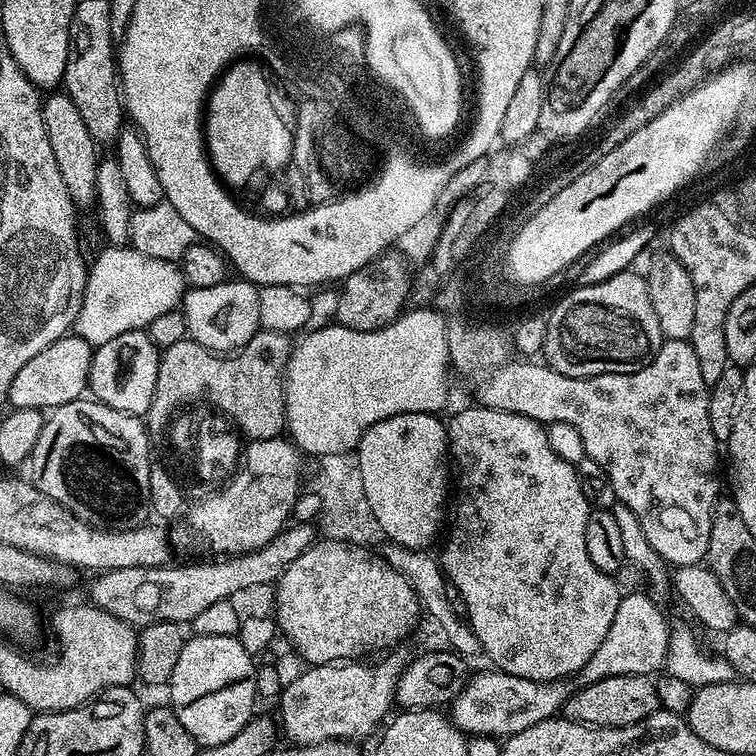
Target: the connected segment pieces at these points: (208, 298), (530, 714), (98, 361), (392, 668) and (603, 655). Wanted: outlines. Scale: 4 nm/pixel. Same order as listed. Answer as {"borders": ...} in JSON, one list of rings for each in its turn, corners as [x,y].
{"borders":[[[[229,278],[218,286],[189,287],[182,301],[182,311],[184,317],[188,319],[188,336],[217,354],[232,354],[244,348],[250,342],[250,338],[254,338],[262,328],[259,320],[259,314],[262,311],[260,292],[261,289],[257,285],[243,278]]],[[[499,670],[480,672],[471,677],[464,688],[451,700],[450,719],[469,737],[491,736],[507,738],[534,726],[543,720],[553,719],[569,698],[569,681],[531,680],[518,678]]],[[[147,331],[127,332],[110,338],[110,342],[99,345],[92,354],[92,369],[88,375],[91,395],[114,410],[143,417],[156,393],[161,355],[161,349],[148,337]]],[[[400,650],[393,651],[389,656],[392,656],[389,660],[373,668],[364,664],[368,662],[337,662],[305,667],[305,672],[297,680],[289,684],[287,681],[283,685],[278,697],[278,724],[283,735],[285,732],[292,739],[289,741],[299,746],[321,744],[327,740],[360,742],[363,736],[370,735],[376,727],[379,729],[393,711],[396,683],[406,665],[406,657]]],[[[632,592],[629,596],[628,593],[621,595],[618,614],[614,614],[610,634],[602,638],[602,646],[598,646],[590,662],[582,666],[578,674],[579,683],[593,684],[611,676],[642,676],[655,673],[665,667],[669,639],[670,627],[668,628],[667,622],[664,621],[659,606],[650,597],[643,596],[640,592]]]]}

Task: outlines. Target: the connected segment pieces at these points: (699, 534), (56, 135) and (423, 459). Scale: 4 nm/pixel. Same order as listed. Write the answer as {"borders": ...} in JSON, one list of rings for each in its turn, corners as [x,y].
{"borders":[[[[665,340],[660,345],[660,349],[656,351],[655,356],[637,372],[615,372],[614,374],[602,374],[601,376],[567,376],[558,370],[549,368],[547,363],[544,362],[539,362],[540,364],[508,363],[504,362],[493,367],[489,371],[492,373],[481,382],[480,389],[476,392],[477,398],[480,399],[477,400],[479,407],[497,408],[514,414],[522,414],[526,418],[536,420],[539,424],[545,426],[554,422],[570,422],[570,426],[574,426],[578,430],[578,434],[582,434],[584,454],[594,462],[598,462],[598,466],[602,466],[602,470],[606,470],[606,474],[610,478],[610,486],[614,486],[617,501],[630,506],[630,510],[634,510],[634,514],[638,518],[638,522],[656,555],[672,566],[699,565],[708,554],[710,522],[721,492],[720,480],[716,477],[716,448],[718,448],[718,441],[714,438],[714,430],[710,430],[710,406],[708,405],[708,389],[710,386],[706,382],[702,382],[702,370],[698,366],[698,354],[694,354],[691,343],[687,340]]],[[[56,90],[52,96],[43,101],[46,134],[50,138],[50,150],[54,150],[54,162],[58,162],[58,170],[62,170],[62,182],[66,182],[66,190],[70,194],[77,209],[92,208],[96,202],[96,166],[98,163],[98,145],[90,138],[90,130],[86,130],[86,122],[82,122],[82,114],[78,114],[78,106],[69,98],[67,92]]],[[[407,412],[386,418],[364,432],[358,447],[355,449],[360,463],[362,485],[366,499],[373,511],[377,529],[388,535],[387,539],[394,544],[417,550],[427,549],[428,543],[440,532],[440,523],[445,523],[444,503],[449,503],[448,468],[450,472],[450,453],[448,451],[448,429],[445,421],[431,412]]]]}

